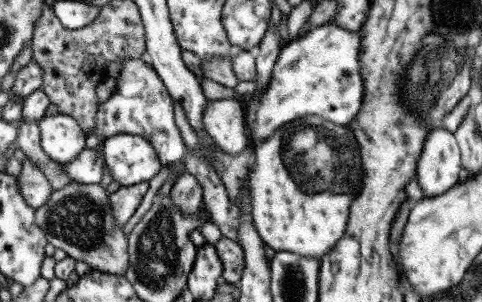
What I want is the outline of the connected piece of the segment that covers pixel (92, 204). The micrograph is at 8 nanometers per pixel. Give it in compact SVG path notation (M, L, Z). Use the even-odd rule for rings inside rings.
M71 182L48 195L46 202L35 209L34 220L38 228L45 234L48 244L64 250L68 257L82 260L90 269L96 269L98 272L123 275L128 266L127 237L122 233L122 226L114 222L107 196L108 192L98 184Z

